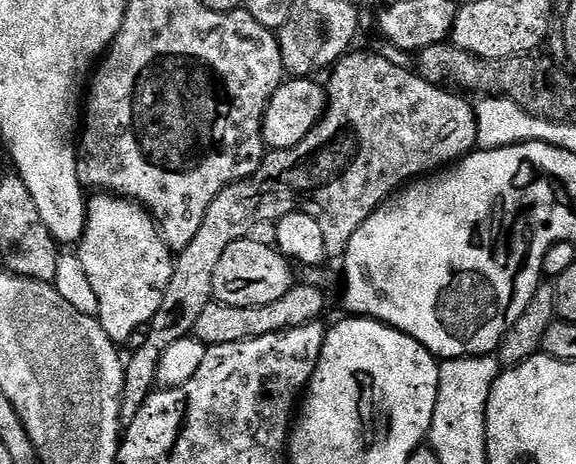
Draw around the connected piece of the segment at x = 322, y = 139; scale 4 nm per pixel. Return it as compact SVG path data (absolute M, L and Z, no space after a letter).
M347 53L329 70L330 82L325 82L324 85L326 112L322 114L318 126L303 141L296 143L296 147L267 152L262 165L251 177L229 185L220 191L220 195L216 195L212 207L208 207L208 215L204 215L204 223L200 223L200 231L196 231L196 239L192 239L192 243L188 243L188 247L177 254L172 283L168 283L164 303L160 303L160 311L156 311L146 329L144 347L131 352L125 362L123 422L136 419L140 407L144 407L151 393L155 392L164 351L168 351L172 343L180 343L180 339L191 336L196 327L196 319L200 319L204 307L212 304L212 275L216 271L216 263L220 263L220 258L224 256L224 251L228 251L232 243L249 238L256 223L277 222L289 213L306 213L320 225L327 258L342 259L346 256L352 235L356 235L364 222L380 206L387 204L403 186L423 175L447 168L461 161L466 154L475 152L478 144L478 115L475 106L469 105L465 96L441 85L433 85L413 68L410 69L405 69L378 53Z

